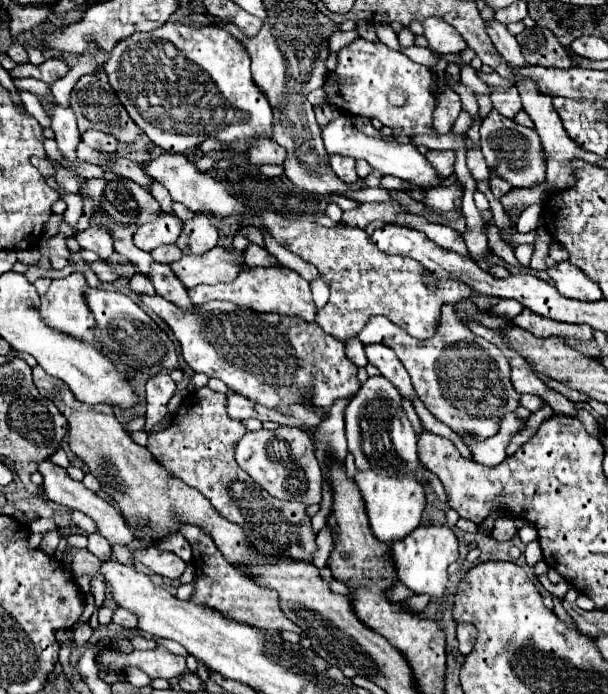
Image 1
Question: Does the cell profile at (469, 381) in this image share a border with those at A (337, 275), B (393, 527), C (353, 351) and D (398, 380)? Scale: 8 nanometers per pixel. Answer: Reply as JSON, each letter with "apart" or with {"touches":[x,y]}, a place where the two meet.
{"A":{"touches":[398,326]},"B":"apart","C":{"touches":[361,341]},"D":{"touches":[401,363]}}

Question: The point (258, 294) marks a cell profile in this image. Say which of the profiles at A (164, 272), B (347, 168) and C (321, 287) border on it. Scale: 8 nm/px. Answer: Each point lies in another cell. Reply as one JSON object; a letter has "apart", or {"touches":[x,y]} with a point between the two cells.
{"A":{"touches":[189,298]},"B":"apart","C":{"touches":[312,296]}}

